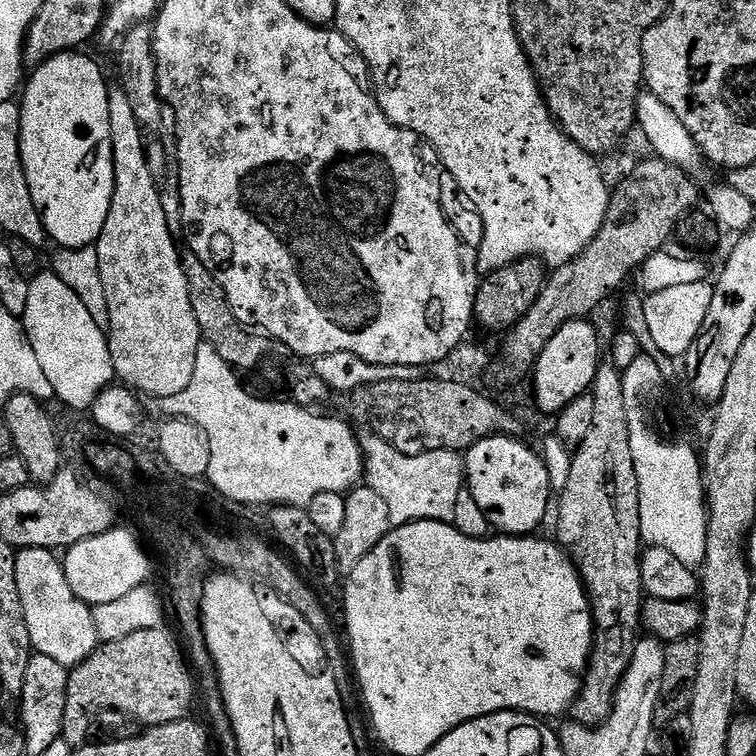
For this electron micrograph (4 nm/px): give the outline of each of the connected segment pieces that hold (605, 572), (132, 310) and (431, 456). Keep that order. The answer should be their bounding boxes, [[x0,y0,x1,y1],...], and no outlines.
[[555,362,646,728],[96,86,202,401],[360,434,466,526]]

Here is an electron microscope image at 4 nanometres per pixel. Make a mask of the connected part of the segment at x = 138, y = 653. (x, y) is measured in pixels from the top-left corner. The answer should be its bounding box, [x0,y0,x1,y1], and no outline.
[61,627,198,750]

